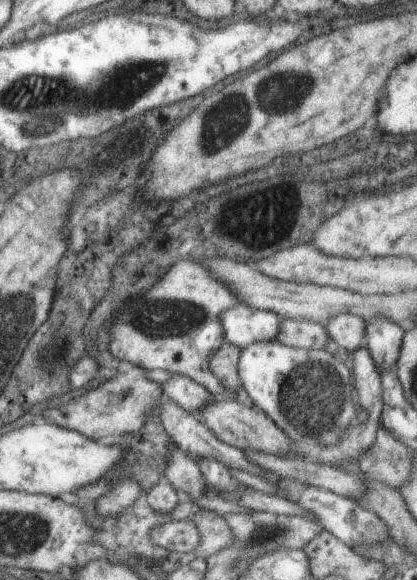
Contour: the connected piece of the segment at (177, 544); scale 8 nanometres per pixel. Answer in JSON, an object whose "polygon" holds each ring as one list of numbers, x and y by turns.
{"polygon":[[189,519,156,525,151,527,148,533,151,542,181,553,191,552,191,548,197,548,200,541,198,528]]}

